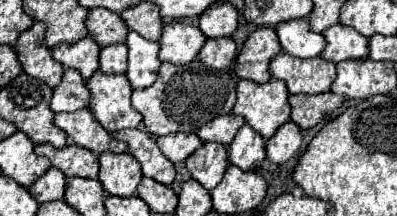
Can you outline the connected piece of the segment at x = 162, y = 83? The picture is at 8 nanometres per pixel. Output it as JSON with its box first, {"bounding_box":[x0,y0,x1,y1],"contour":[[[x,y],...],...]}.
{"bounding_box":[132,60,236,136],"contour":[[[194,60],[184,66],[162,64],[158,80],[144,90],[134,90],[132,106],[142,114],[150,134],[164,136],[170,132],[198,132],[200,126],[220,114],[230,114],[236,102],[236,84],[228,70],[214,70]]]}

